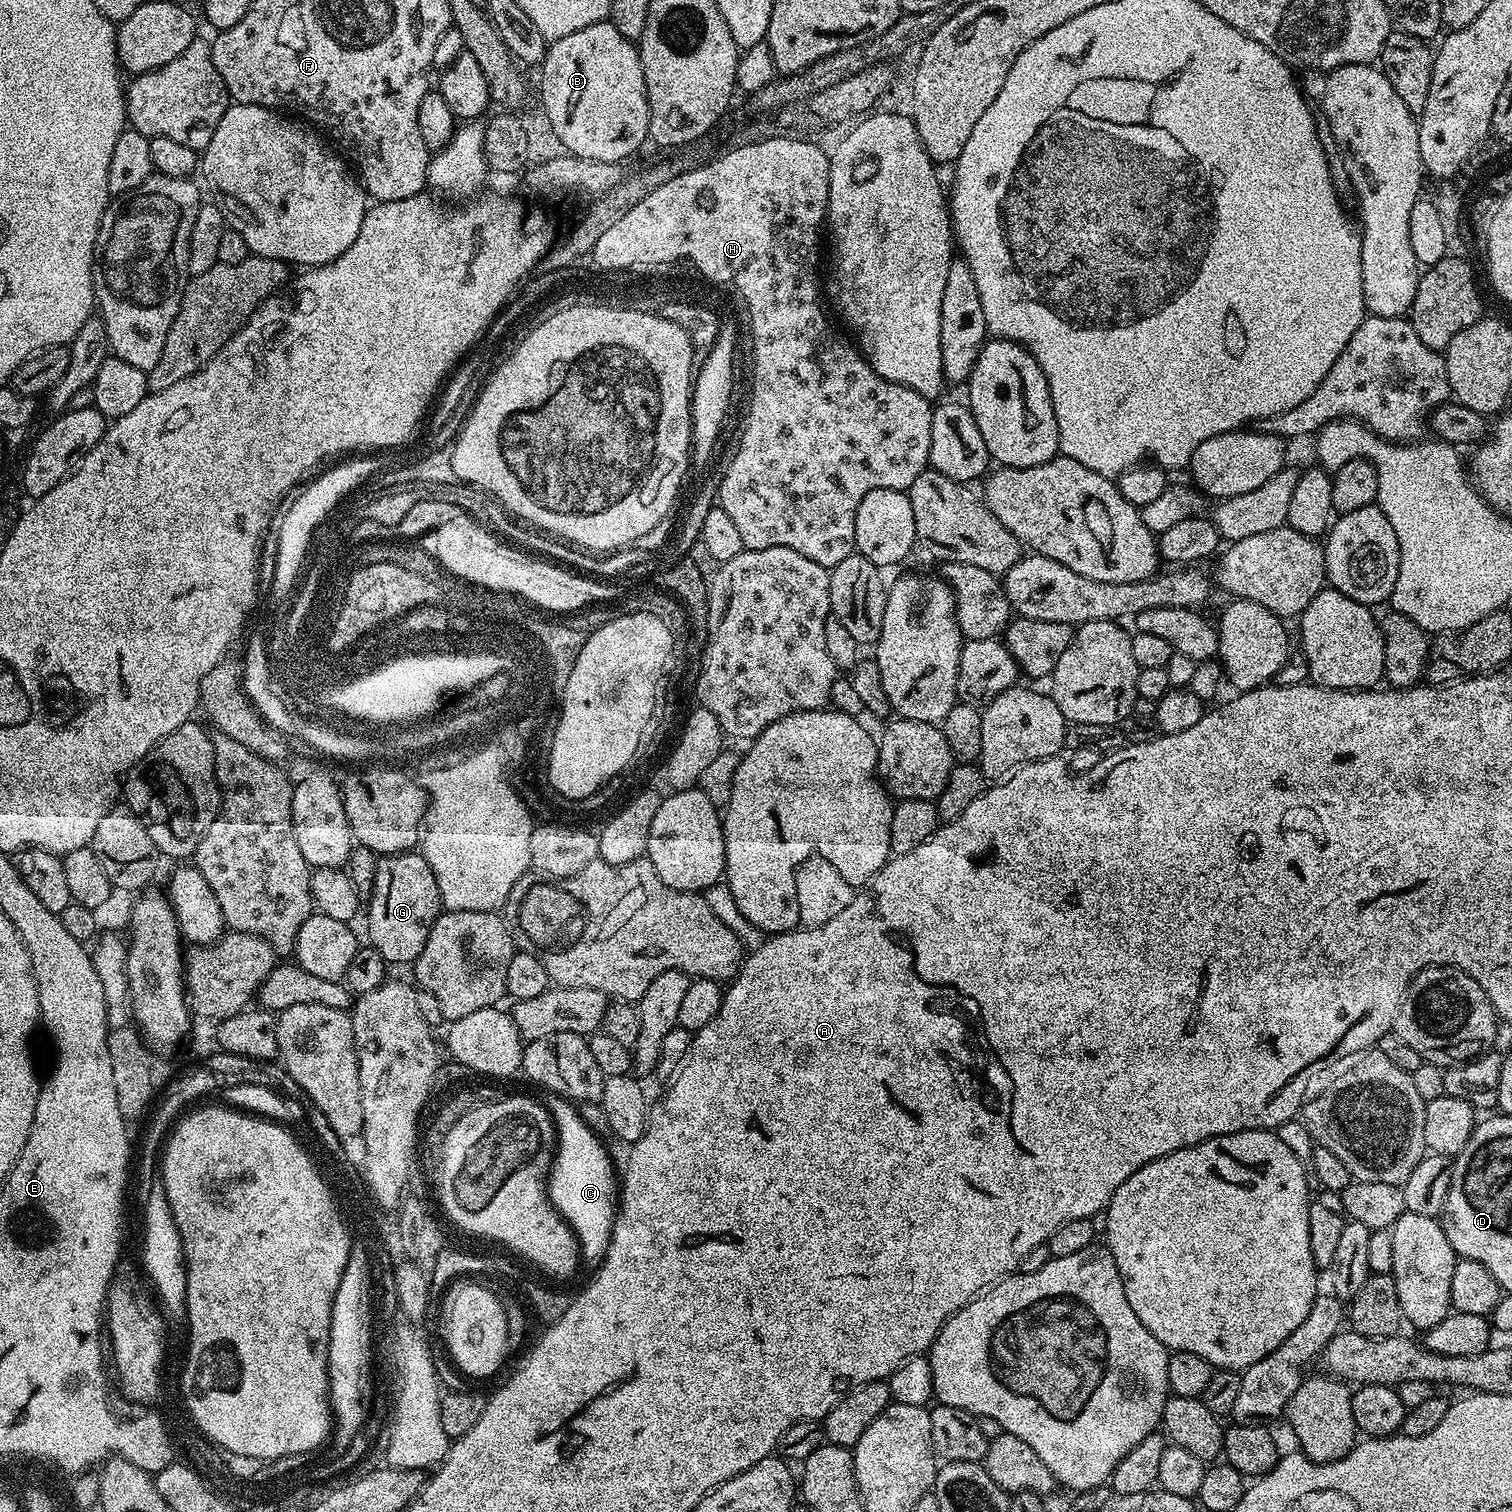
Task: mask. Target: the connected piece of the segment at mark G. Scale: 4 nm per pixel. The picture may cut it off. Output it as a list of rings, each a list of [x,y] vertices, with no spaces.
[[[419,851],[400,852],[397,856],[386,856],[379,861],[372,899],[366,904],[366,916],[368,912],[371,947],[376,948],[389,965],[411,965],[416,961],[441,911],[434,870],[430,870],[426,858]]]

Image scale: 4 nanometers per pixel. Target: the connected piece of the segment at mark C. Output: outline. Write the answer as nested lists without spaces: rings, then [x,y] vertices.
[[[551,1094],[543,1097],[542,1103],[548,1109],[556,1133],[557,1145],[554,1149],[552,1170],[548,1182],[548,1194],[552,1197],[552,1204],[560,1212],[560,1217],[572,1227],[576,1235],[576,1243],[580,1246],[580,1259],[586,1265],[598,1266],[604,1261],[608,1243],[612,1237],[612,1222],[616,1218],[618,1207],[618,1176],[614,1171],[610,1157],[602,1141],[588,1128],[580,1117],[577,1109],[562,1096]]]

